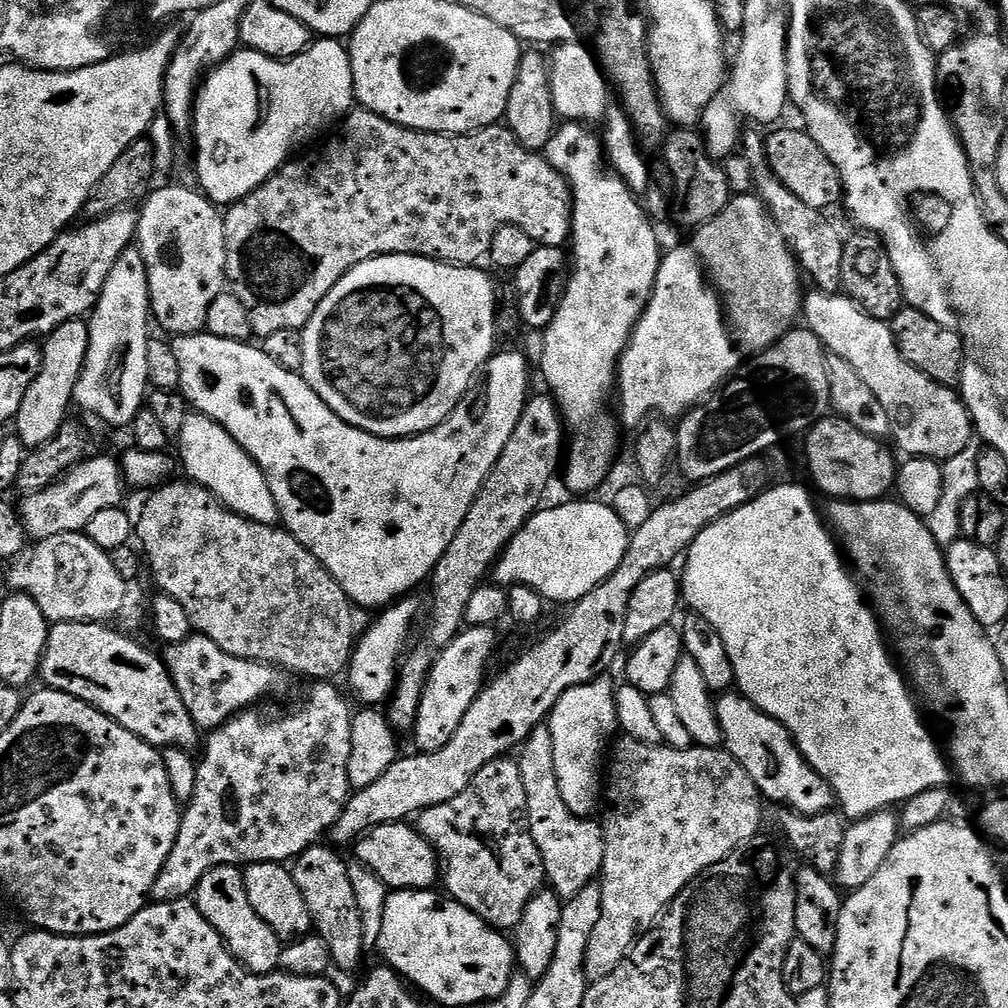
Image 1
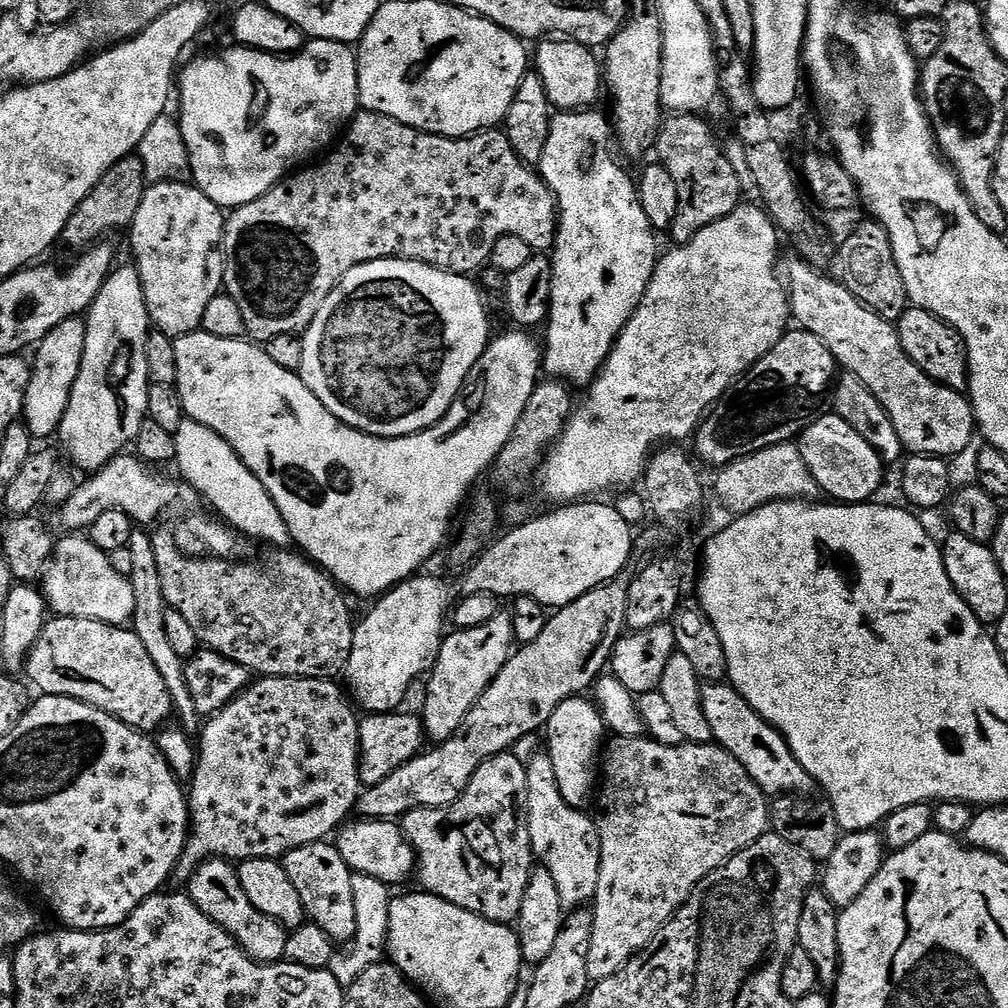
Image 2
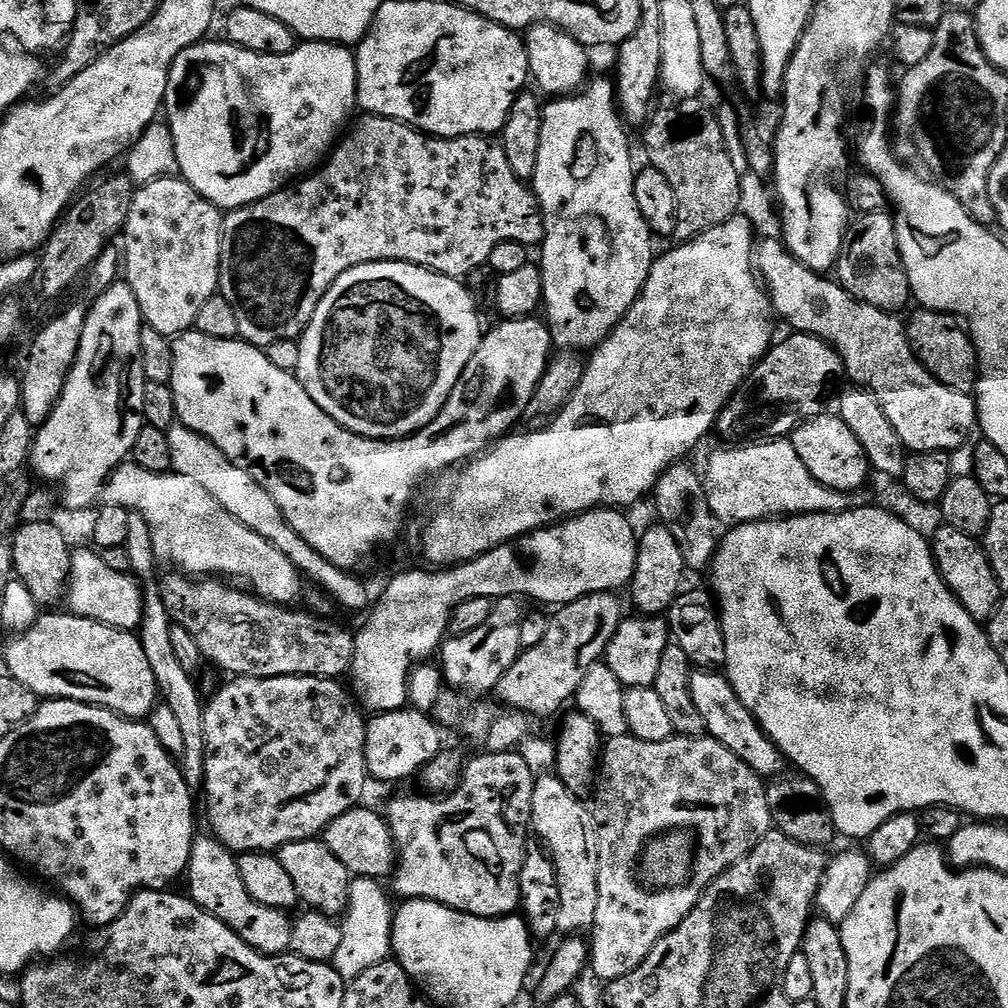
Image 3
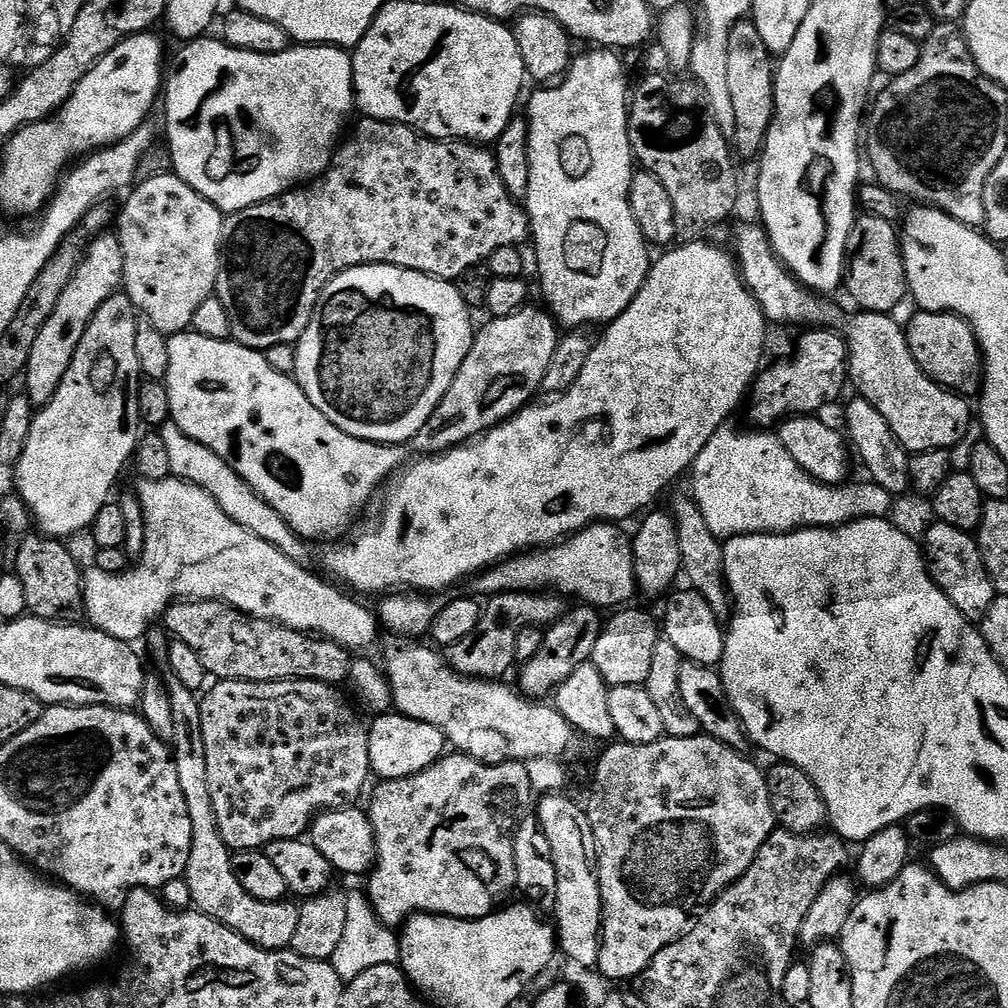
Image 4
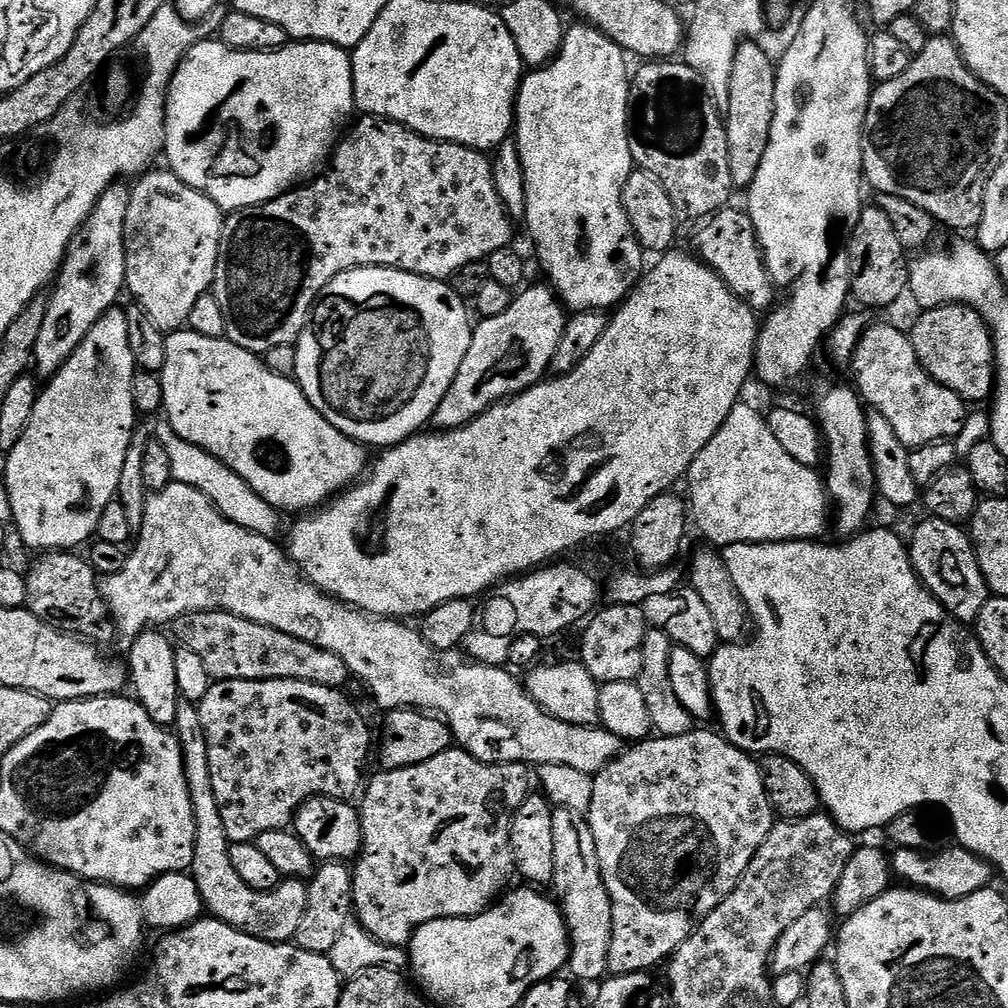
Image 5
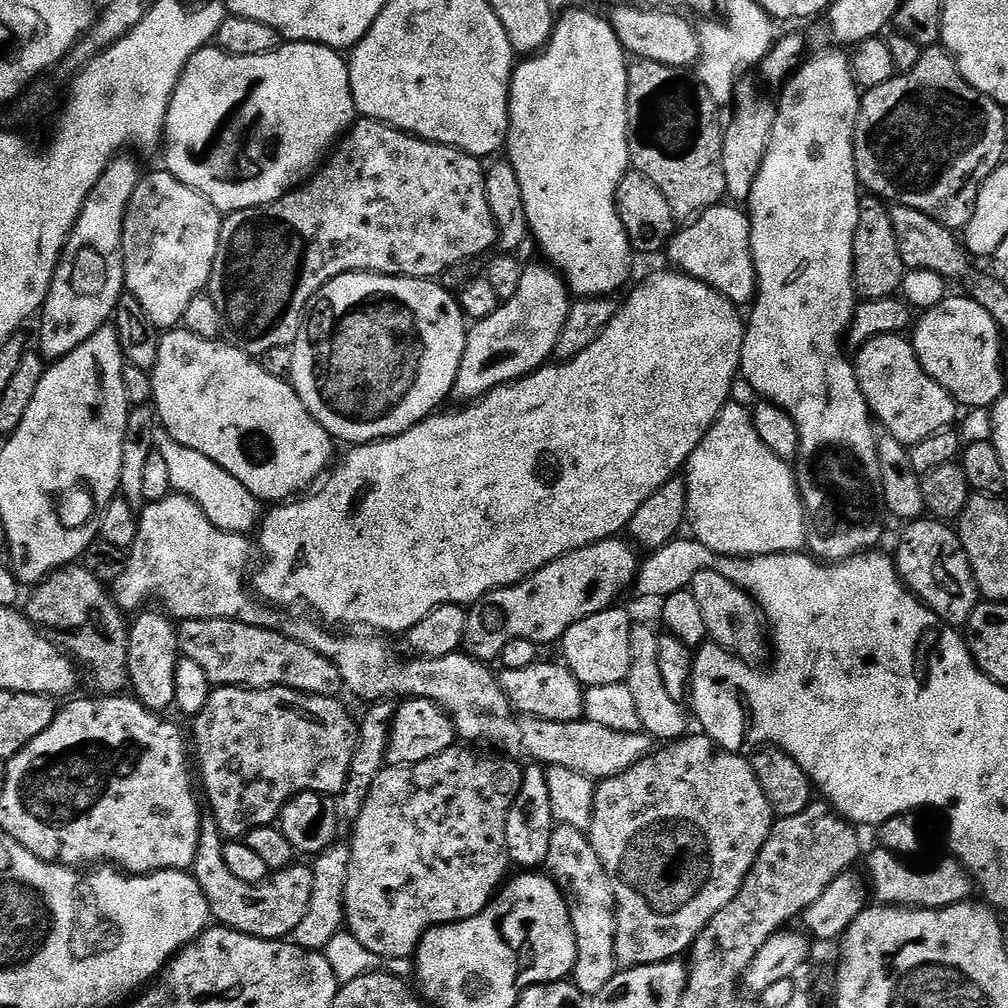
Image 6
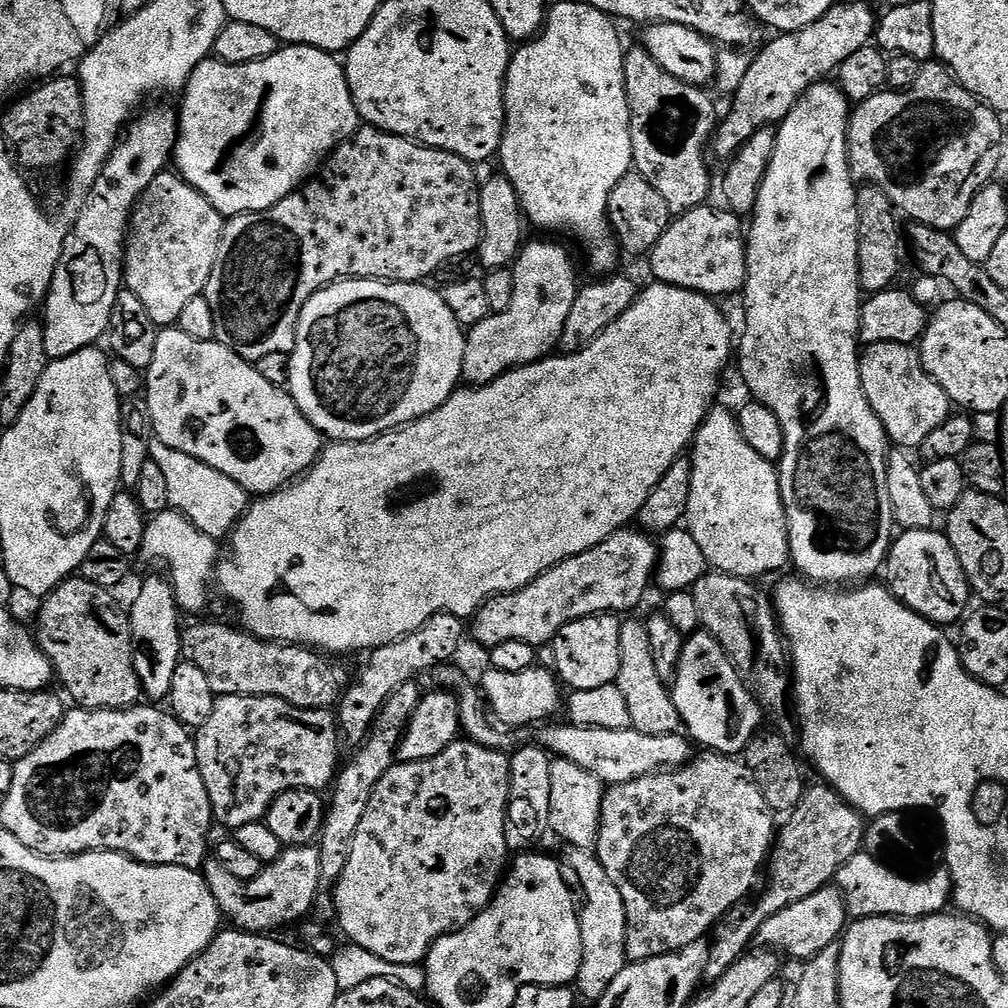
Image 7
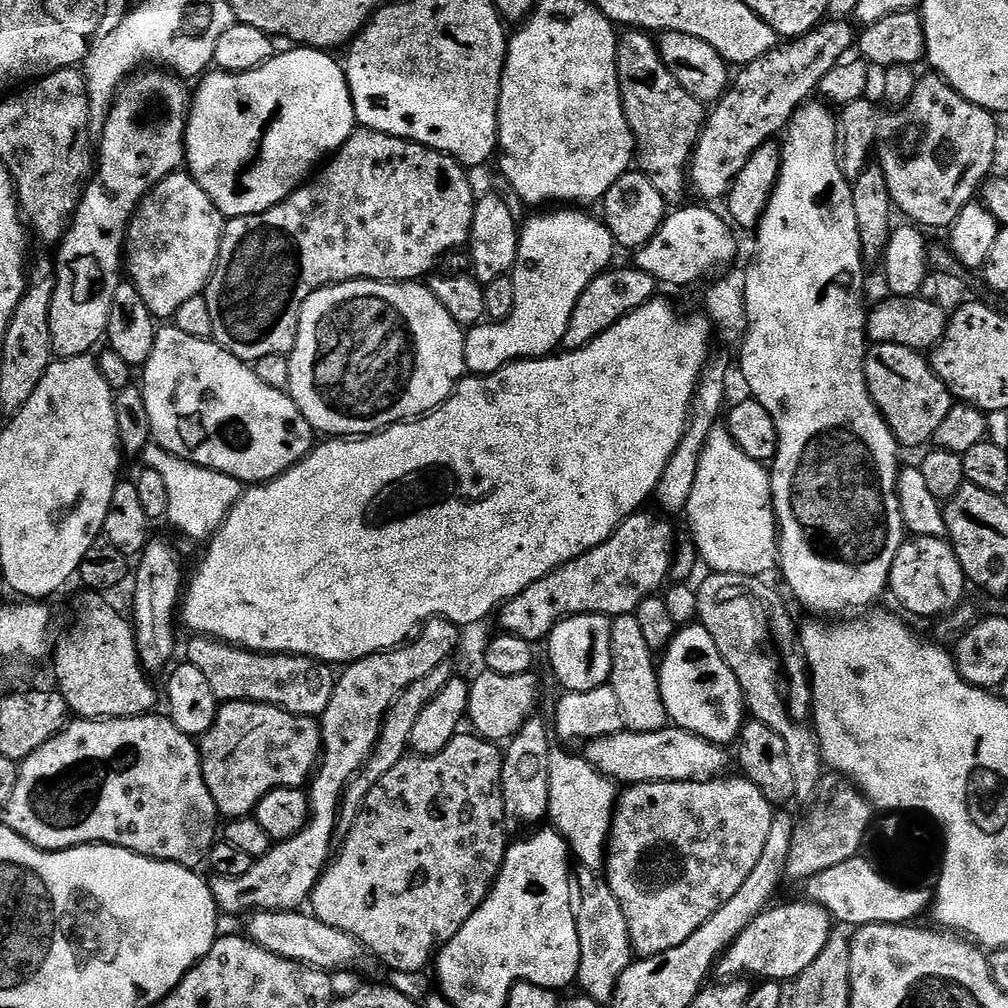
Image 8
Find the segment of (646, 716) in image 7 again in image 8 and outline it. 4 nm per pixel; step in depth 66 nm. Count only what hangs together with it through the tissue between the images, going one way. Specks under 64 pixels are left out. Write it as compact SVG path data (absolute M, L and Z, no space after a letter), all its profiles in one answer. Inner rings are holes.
M618 616L612 620L612 679L610 686L618 694L622 705L622 718L629 732L653 732L669 727L666 702L662 702L660 673L657 657L646 646L646 634L642 634L642 625L638 618Z

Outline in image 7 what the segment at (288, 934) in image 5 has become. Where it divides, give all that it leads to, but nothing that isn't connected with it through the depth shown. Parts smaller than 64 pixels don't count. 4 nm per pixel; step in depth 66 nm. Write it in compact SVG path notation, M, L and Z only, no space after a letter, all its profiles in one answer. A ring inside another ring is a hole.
M316 846L285 847L276 861L261 867L258 878L249 880L234 878L215 858L209 858L204 861L202 875L225 921L233 920L242 932L272 934L275 928L284 928L315 909L316 896L321 892L320 850Z

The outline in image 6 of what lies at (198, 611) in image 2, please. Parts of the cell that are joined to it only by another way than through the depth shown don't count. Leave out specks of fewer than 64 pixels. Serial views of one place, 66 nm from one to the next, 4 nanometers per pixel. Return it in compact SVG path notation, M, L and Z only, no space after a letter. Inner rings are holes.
M181 620L176 637L181 657L198 662L214 686L289 688L311 696L334 697L345 691L342 674L338 674L329 660L279 630L259 628L237 620Z

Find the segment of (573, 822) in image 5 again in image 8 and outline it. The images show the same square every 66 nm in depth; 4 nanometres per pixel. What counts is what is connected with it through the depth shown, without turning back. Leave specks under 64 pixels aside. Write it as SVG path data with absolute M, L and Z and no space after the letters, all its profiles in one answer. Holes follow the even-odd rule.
M581 871L578 876L578 892L584 897L579 897L578 911L576 913L576 925L578 926L578 938L580 939L580 965L575 983L580 984L579 991L589 996L597 1006L611 1005L618 978L632 965L634 953L632 951L632 939L626 922L626 914L618 902L618 898L612 892L607 879L600 880L595 871Z

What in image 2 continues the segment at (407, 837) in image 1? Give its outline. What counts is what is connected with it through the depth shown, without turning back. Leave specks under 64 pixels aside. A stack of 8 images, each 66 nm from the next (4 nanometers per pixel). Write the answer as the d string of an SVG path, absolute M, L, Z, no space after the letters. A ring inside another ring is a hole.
M353 819L335 833L334 843L338 854L342 854L346 866L353 873L378 878L378 882L389 886L404 884L411 876L413 879L418 868L416 851L404 839L403 827L391 820Z

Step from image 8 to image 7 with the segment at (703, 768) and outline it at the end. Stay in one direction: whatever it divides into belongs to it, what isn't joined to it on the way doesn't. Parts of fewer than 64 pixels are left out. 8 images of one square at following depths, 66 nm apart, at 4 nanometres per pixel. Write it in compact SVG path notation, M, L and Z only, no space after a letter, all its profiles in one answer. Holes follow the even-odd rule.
M553 723L539 729L540 747L548 749L553 757L582 766L582 770L594 774L594 778L598 778L605 786L630 782L651 772L678 768L681 764L687 764L694 752L689 737L684 734L642 734L633 727L606 730L598 726L563 723Z

